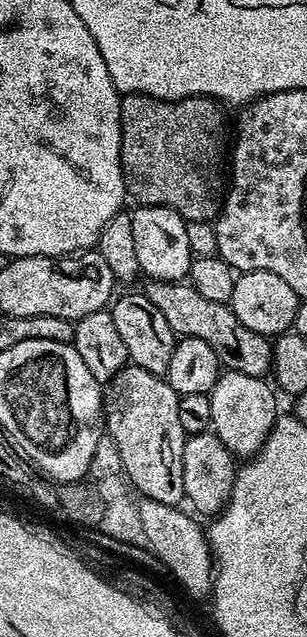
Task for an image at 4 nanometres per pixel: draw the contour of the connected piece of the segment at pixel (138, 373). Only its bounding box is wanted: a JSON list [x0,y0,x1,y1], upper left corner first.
[103,364,186,507]

